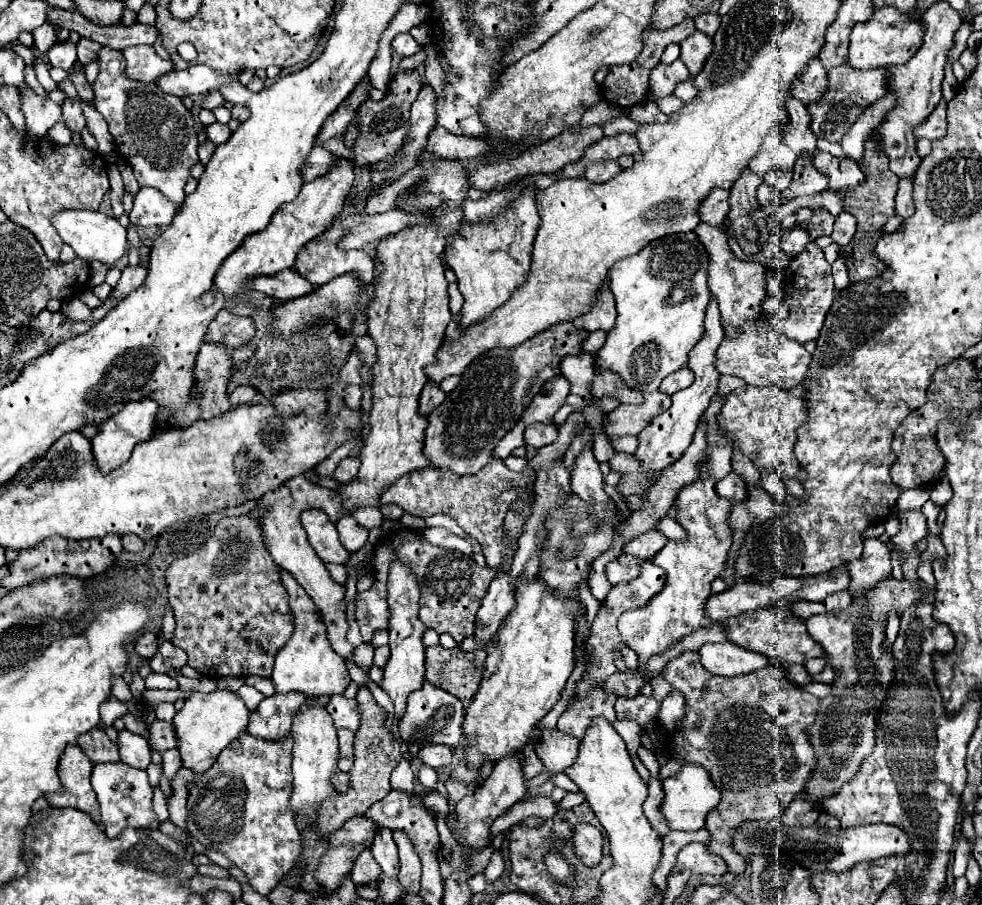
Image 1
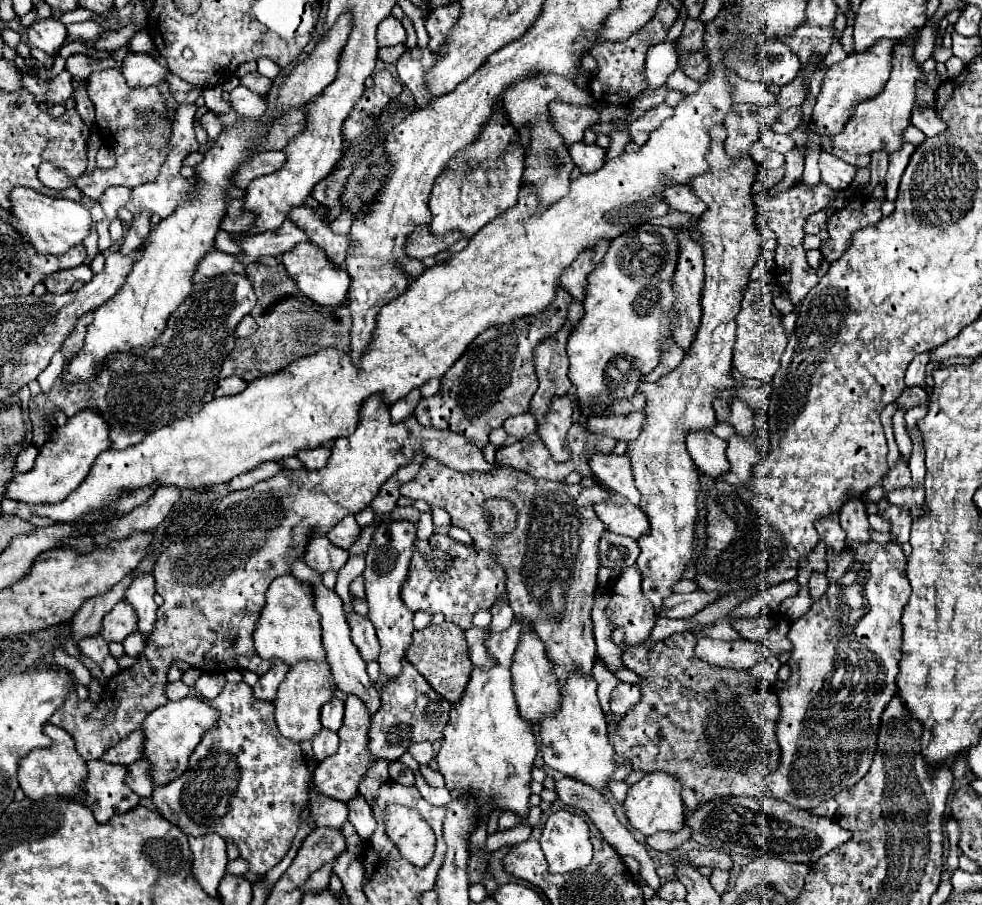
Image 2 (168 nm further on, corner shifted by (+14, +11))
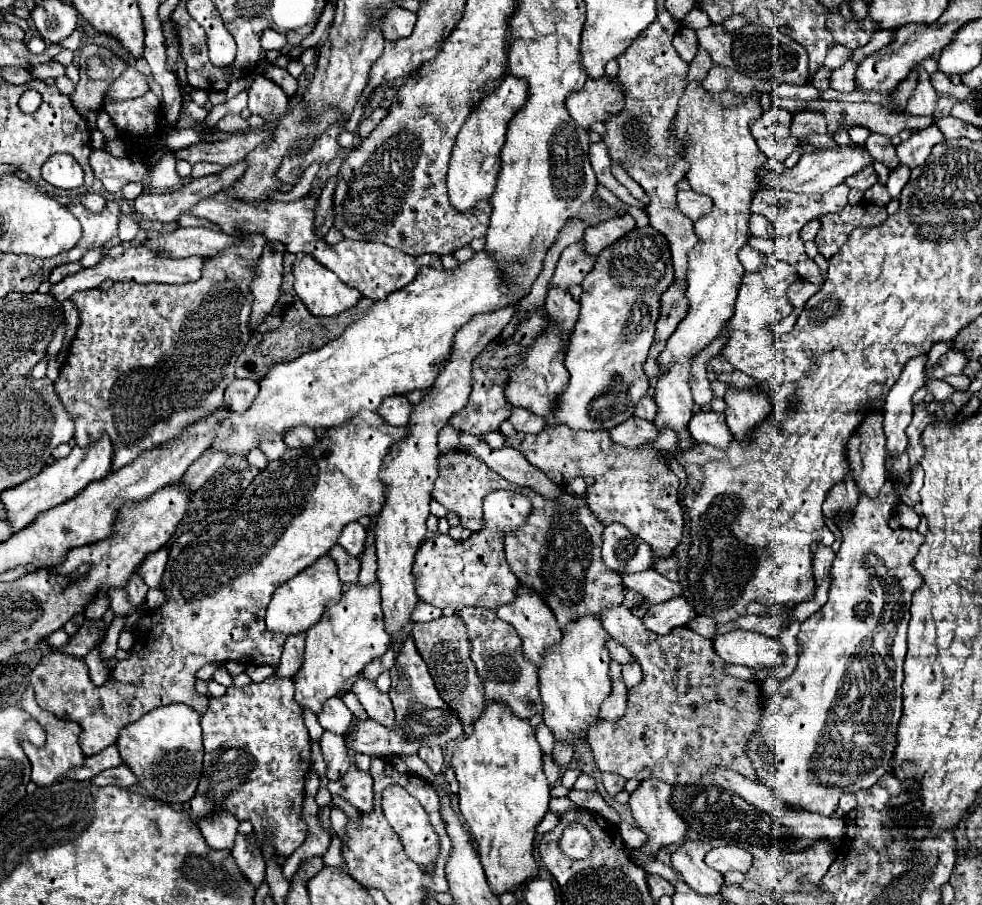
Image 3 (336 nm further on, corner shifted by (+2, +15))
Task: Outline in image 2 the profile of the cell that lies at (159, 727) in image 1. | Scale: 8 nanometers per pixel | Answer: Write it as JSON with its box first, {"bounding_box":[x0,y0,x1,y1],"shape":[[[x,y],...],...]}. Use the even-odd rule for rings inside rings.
{"bounding_box":[101,731,143,765],"shape":[[[133,731],[129,737],[121,739],[101,761],[105,763],[117,763],[117,765],[131,765],[133,761],[143,757],[143,731]]]}

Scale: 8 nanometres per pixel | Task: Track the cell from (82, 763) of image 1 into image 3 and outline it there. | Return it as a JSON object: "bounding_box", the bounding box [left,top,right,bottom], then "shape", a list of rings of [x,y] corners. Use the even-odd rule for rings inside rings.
{"bounding_box":[21,687,85,787],"shape":[[[31,687],[25,689],[25,693],[23,693],[23,697],[21,697],[21,707],[23,707],[27,713],[31,713],[31,717],[37,719],[37,721],[45,727],[45,731],[47,731],[47,745],[45,745],[43,749],[33,747],[29,741],[23,741],[23,745],[21,745],[23,751],[25,751],[25,755],[29,757],[29,761],[31,761],[31,765],[33,765],[33,771],[31,771],[33,783],[39,785],[39,787],[47,787],[47,785],[53,785],[55,781],[61,781],[69,769],[79,769],[79,767],[83,765],[83,761],[85,761],[85,755],[83,755],[81,747],[79,747],[81,727],[79,727],[77,723],[73,723],[73,721],[63,721],[63,719],[53,717],[53,715],[47,713],[47,711],[43,711],[43,709],[37,705]]]}

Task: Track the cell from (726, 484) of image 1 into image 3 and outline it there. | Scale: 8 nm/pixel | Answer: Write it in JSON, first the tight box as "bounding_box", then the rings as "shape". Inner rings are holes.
{"bounding_box":[689,413,733,449],"shape":[[[695,413],[689,421],[689,433],[697,443],[707,443],[717,449],[729,449],[729,445],[733,443],[733,435],[725,425],[723,413]]]}

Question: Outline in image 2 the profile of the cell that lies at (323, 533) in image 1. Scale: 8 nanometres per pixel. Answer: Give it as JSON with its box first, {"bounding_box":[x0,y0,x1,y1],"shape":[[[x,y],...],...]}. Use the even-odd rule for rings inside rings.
{"bounding_box":[303,535,349,575],"shape":[[[315,535],[309,541],[307,553],[303,557],[303,561],[319,575],[327,571],[339,571],[347,563],[347,559],[349,559],[347,551],[337,549],[331,541],[327,541],[327,537],[319,537],[319,535]]]}

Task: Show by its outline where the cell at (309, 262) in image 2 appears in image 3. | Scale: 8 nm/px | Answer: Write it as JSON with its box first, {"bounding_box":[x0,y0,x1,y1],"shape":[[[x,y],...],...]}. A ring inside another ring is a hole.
{"bounding_box":[293,255,361,315],"shape":[[[301,255],[293,263],[295,291],[305,307],[317,315],[339,315],[341,311],[353,307],[361,293],[347,287],[333,271],[325,269],[311,255]]]}

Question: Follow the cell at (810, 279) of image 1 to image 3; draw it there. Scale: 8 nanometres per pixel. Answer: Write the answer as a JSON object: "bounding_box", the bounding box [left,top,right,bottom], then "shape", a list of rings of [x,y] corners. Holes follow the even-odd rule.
{"bounding_box":[751,183,849,285],"shape":[[[845,183],[833,187],[829,193],[823,193],[823,195],[797,195],[793,191],[775,191],[775,189],[761,189],[757,191],[753,203],[751,203],[751,213],[761,213],[765,215],[777,229],[777,237],[775,237],[775,243],[777,243],[777,257],[789,265],[793,265],[797,269],[797,273],[800,279],[809,281],[809,283],[817,283],[821,285],[823,283],[823,277],[819,273],[819,267],[817,263],[805,253],[805,245],[803,245],[803,239],[799,235],[799,231],[803,229],[803,225],[807,225],[811,219],[819,219],[821,215],[825,213],[833,213],[833,211],[839,211],[843,205],[847,205],[847,195],[849,195],[849,187]]]}

